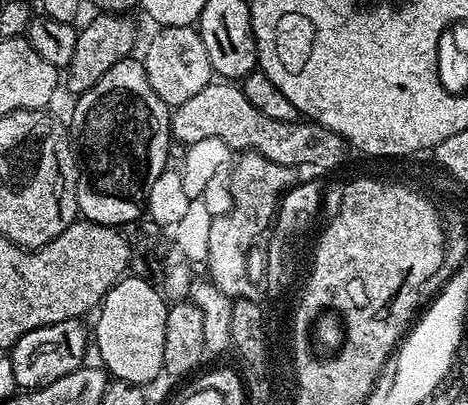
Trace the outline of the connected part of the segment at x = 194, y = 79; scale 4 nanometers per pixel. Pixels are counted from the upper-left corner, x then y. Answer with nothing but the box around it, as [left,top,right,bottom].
[144,27,212,107]

